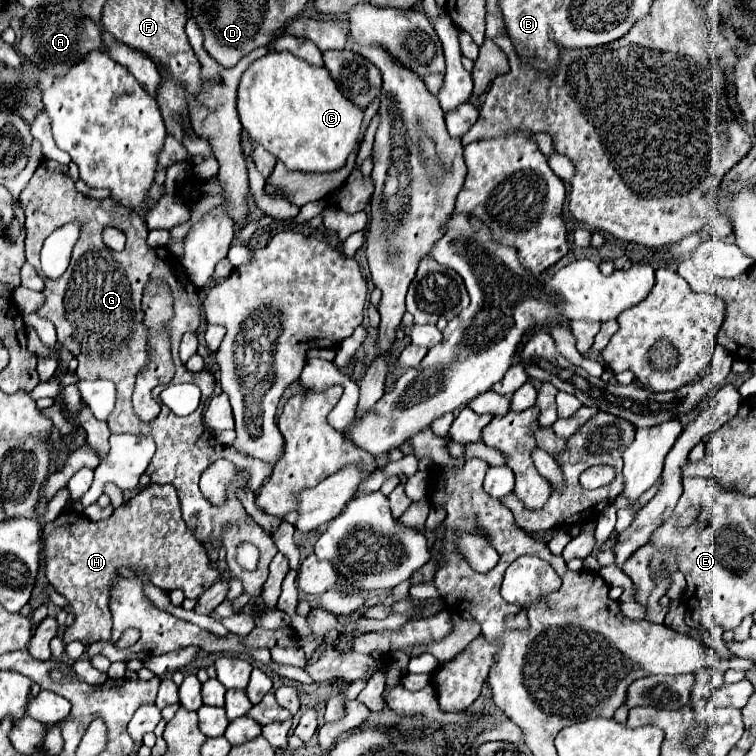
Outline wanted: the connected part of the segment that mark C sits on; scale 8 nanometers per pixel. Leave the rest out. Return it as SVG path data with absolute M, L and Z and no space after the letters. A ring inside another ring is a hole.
M272 51L260 59L256 59L242 75L238 85L238 113L240 123L248 131L250 139L262 145L268 153L272 153L278 161L282 161L292 171L304 173L330 173L340 169L348 155L356 151L360 143L362 117L364 111L352 101L348 101L332 81L328 69L314 67L290 51Z

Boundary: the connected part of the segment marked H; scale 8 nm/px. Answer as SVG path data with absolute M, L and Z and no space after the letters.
M152 483L150 487L142 489L136 497L132 497L128 503L120 505L116 513L112 513L112 519L106 521L90 521L84 513L74 513L74 511L62 511L52 523L44 525L42 531L44 539L44 563L46 563L46 577L50 585L68 599L70 611L74 611L76 621L64 631L64 641L82 641L84 645L90 645L94 641L108 641L112 623L110 623L110 591L114 577L120 573L120 569L132 569L140 571L150 577L150 581L164 589L170 591L170 601L174 605L184 601L184 593L190 599L196 599L200 593L204 593L216 579L218 579L218 569L210 563L204 545L200 545L192 533L188 531L186 523L182 521L180 513L180 501L178 493L172 485L156 485Z

